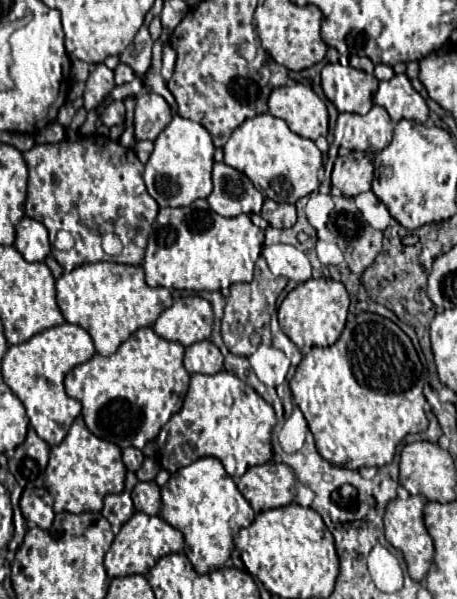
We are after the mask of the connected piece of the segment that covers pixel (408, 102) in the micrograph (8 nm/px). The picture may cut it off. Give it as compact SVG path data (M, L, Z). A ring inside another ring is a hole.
M397 74L387 82L379 82L379 90L373 102L383 106L393 122L399 122L403 118L413 122L425 122L429 118L429 108L423 96L413 90L405 74Z

